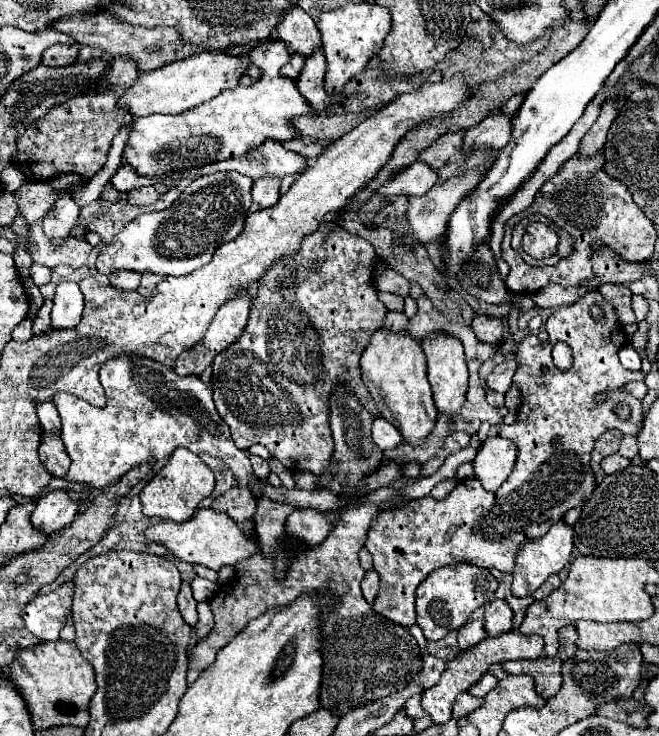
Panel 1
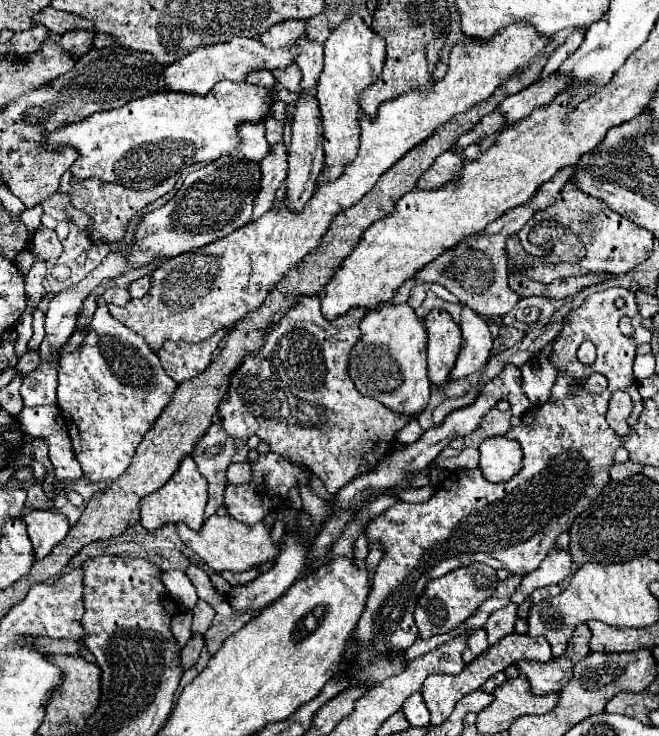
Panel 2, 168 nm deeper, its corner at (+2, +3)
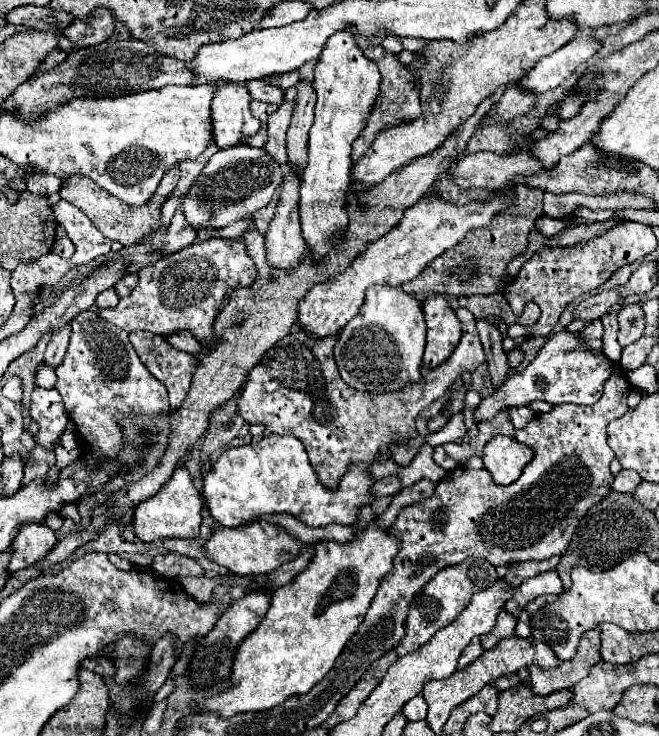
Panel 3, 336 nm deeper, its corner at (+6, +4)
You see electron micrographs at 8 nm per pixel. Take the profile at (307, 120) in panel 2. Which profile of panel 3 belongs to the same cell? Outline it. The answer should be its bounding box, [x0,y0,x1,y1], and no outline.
[265,168,309,270]

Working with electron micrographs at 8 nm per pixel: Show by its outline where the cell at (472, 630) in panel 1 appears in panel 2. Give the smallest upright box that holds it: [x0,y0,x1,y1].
[463,629,489,663]

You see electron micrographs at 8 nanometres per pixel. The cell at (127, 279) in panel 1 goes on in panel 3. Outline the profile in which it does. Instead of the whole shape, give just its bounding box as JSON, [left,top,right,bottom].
[97,288,119,308]

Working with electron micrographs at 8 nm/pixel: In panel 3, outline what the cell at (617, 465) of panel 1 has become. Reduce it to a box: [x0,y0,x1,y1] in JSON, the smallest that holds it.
[611,470,641,492]

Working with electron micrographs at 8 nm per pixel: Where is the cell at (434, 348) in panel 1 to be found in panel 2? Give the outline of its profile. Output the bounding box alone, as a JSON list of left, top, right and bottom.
[423,309,461,387]

